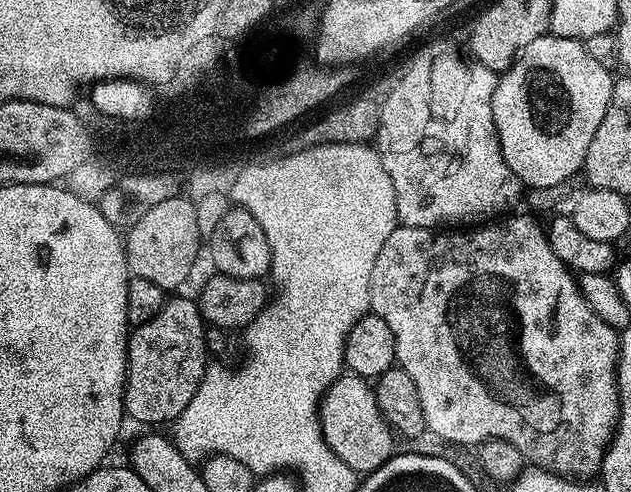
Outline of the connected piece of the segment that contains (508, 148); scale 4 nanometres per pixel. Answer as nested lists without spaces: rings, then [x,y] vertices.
[[[551,32],[532,39],[532,43],[528,43],[528,47],[514,58],[509,69],[499,76],[498,86],[492,95],[492,119],[496,123],[504,163],[512,167],[523,186],[531,189],[565,186],[569,177],[582,173],[588,146],[600,123],[604,123],[615,80],[611,70],[600,67],[600,63],[588,55],[581,40],[558,37]]]

